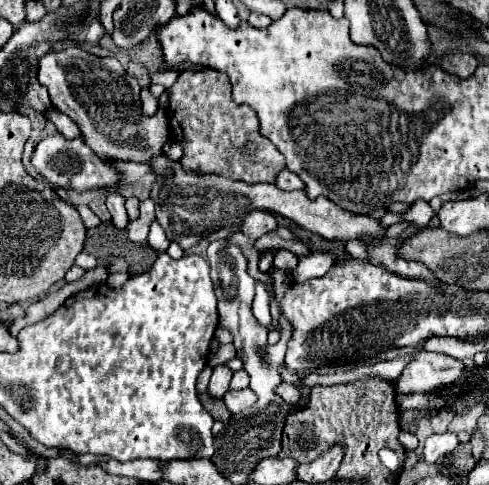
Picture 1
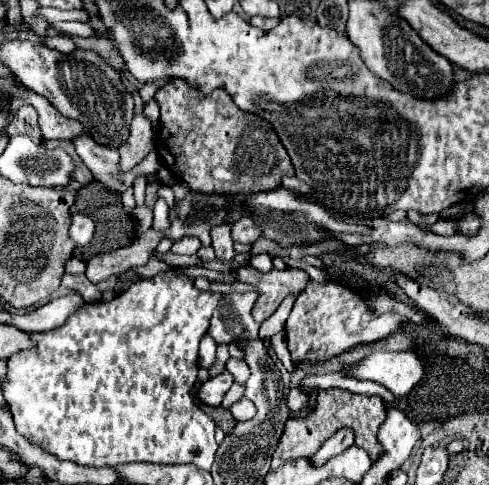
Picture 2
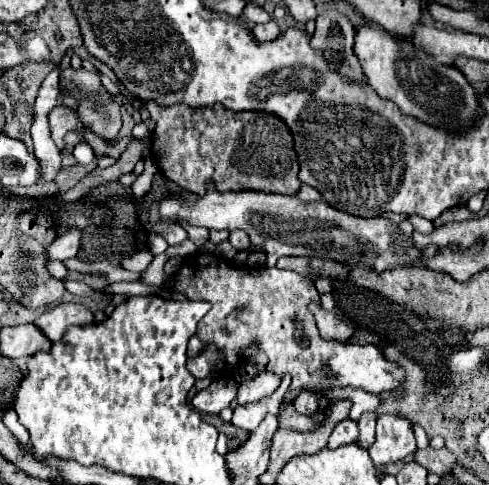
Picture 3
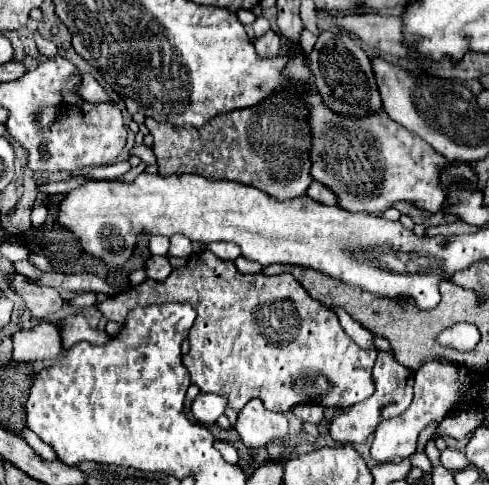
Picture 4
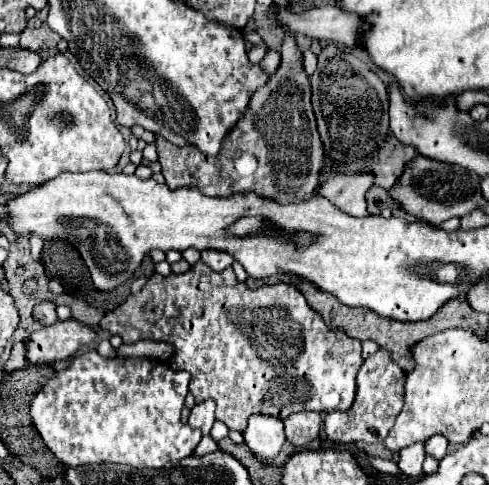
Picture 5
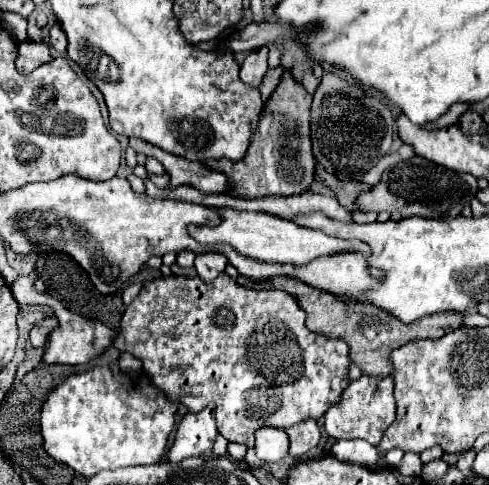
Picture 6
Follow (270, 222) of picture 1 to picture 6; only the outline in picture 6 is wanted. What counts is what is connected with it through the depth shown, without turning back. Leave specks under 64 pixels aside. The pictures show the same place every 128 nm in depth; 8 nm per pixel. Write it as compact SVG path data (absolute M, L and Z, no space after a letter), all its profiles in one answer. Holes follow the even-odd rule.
M206 252L206 254L198 254L196 256L196 270L198 270L198 276L202 280L214 280L220 272L224 272L228 260L224 254L218 254L218 252Z

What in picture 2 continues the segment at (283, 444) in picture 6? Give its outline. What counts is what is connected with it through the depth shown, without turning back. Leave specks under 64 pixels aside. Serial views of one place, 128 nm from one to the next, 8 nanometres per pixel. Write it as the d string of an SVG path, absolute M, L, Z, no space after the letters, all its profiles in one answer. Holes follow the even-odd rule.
M285 331L273 335L270 338L270 343L282 365L289 373L291 373L294 370L295 366L292 362L290 352L287 348ZM242 398L242 400L238 400L236 404L230 406L230 412L236 420L252 420L254 414L256 414L256 408L248 398Z

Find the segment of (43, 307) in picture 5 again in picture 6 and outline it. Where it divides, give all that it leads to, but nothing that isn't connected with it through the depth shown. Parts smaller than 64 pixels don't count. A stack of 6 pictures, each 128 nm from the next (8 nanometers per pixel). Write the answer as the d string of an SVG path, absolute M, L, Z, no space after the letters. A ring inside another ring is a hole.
M44 318L38 324L34 324L34 328L30 330L30 342L32 342L32 346L34 348L42 348L44 342L46 342L46 338L48 338L48 334L50 334L50 330L56 328L56 326L58 326L56 318Z

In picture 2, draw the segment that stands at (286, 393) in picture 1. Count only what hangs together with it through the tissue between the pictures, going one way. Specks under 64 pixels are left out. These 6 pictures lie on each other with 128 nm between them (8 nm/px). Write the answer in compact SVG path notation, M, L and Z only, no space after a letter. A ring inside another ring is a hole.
M290 388L288 394L286 394L286 398L288 398L288 408L292 412L300 412L308 404L308 394L302 392L300 388Z

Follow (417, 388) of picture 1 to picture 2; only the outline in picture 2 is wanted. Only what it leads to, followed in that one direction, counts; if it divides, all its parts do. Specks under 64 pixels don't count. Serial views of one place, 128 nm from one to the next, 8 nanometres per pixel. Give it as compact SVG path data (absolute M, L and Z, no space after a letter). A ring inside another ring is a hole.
M378 352L366 356L356 368L348 368L348 374L360 380L372 380L386 386L396 396L406 396L426 372L422 354L408 352Z

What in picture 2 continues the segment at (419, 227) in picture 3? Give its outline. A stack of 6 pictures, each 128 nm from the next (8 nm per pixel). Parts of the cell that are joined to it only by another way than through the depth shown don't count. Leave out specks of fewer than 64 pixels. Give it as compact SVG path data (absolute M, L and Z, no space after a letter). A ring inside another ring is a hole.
M410 210L407 212L406 217L413 224L415 224L418 227L421 227L421 226L428 226L436 223L439 220L440 215L439 214L423 215L417 211Z

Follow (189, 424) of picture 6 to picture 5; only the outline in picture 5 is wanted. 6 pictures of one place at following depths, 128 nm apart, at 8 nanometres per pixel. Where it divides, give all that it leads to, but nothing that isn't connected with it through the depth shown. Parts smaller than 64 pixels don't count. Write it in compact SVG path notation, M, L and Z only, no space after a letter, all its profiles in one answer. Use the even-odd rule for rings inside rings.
M204 400L204 402L194 404L194 408L190 410L188 424L192 428L202 430L202 434L210 434L210 428L212 428L214 420L216 420L214 418L214 402L212 400Z

